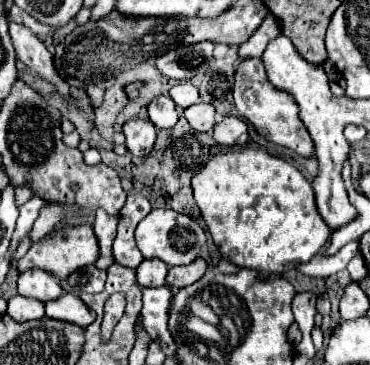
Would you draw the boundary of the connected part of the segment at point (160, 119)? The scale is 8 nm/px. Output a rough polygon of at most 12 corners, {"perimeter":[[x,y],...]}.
{"perimeter":[[168,95],[148,105],[150,121],[158,129],[178,123],[178,109]]}

